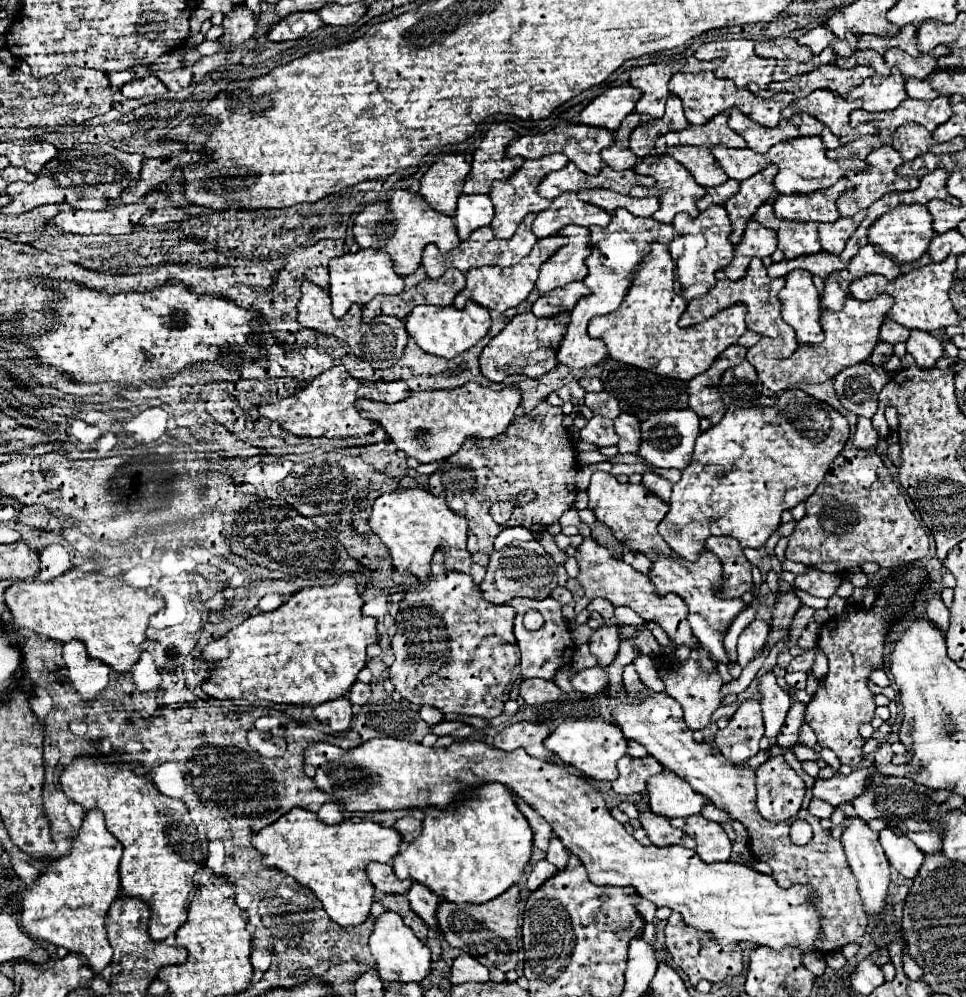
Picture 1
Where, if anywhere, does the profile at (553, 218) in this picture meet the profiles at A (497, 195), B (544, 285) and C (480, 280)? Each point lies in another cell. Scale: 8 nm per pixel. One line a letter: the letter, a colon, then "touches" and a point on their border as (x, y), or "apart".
A: touches (545, 208)
B: touches (573, 224)
C: touches (547, 235)

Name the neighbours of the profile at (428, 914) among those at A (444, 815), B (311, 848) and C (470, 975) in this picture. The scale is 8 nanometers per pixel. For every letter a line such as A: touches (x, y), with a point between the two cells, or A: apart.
A: touches (428, 888)
B: apart
C: apart

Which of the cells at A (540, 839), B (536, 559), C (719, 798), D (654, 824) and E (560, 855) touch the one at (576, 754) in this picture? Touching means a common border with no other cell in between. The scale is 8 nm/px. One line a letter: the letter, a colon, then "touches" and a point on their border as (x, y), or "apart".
A: apart
B: apart
C: touches (621, 730)
D: apart
E: apart

